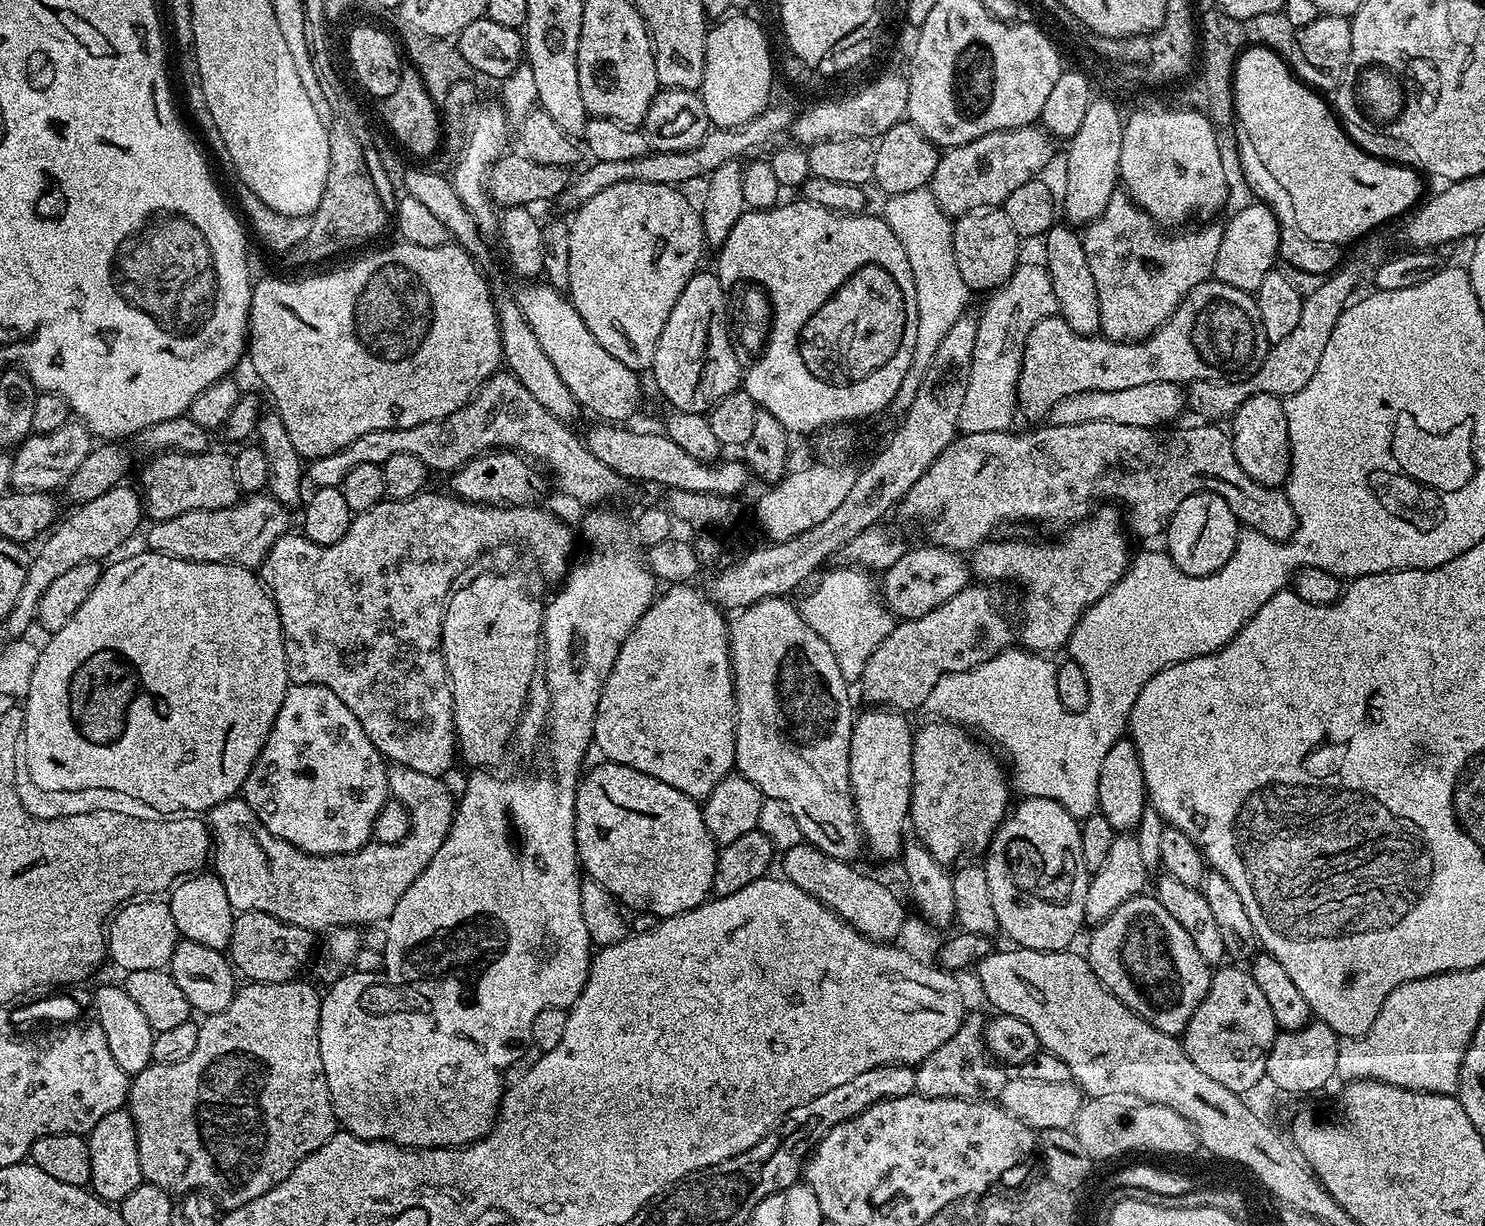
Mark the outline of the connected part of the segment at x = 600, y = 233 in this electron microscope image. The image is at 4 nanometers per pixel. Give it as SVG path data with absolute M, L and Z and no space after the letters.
M627 180L611 184L606 186L606 190L598 190L598 194L594 194L594 198L590 198L585 204L575 209L573 216L576 217L571 217L568 225L570 230L570 282L566 289L567 295L570 297L572 305L578 310L578 314L582 314L582 322L586 322L590 334L594 334L594 338L598 338L598 342L602 342L602 347L610 350L610 354L614 354L614 358L618 358L618 362L630 366L630 370L637 374L643 373L643 368L644 371L651 369L654 362L654 350L658 350L658 338L662 338L666 318L670 318L670 310L674 310L674 302L678 302L682 290L686 290L686 282L690 282L690 278L701 267L700 255L703 254L704 248L706 249L704 227L700 221L697 205L695 203L692 205L680 192L683 191L679 187L670 184L651 184L641 180Z

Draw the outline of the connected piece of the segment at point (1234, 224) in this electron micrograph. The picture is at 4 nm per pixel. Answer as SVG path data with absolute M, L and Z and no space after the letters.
M1252 202L1240 208L1228 224L1223 225L1222 246L1218 246L1218 262L1215 279L1226 282L1226 286L1236 286L1253 294L1262 286L1262 278L1277 267L1280 254L1280 227L1274 214L1262 203Z

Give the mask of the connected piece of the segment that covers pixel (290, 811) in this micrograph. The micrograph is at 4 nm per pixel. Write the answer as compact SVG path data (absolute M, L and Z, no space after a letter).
M292 684L282 702L282 710L278 710L278 718L270 730L268 741L258 754L250 774L244 780L242 798L248 803L250 810L254 810L260 824L266 826L266 830L270 830L270 834L274 834L280 840L285 840L288 844L293 844L300 852L309 852L312 856L341 856L347 852L357 852L359 848L363 848L372 840L374 818L378 818L378 810L382 810L382 806L390 798L388 768L384 757L380 754L380 749L374 746L374 742L370 742L366 730L362 730L362 722L358 722L358 718L354 718L354 714L346 706L346 702L342 702L342 698L338 698L338 694L334 694L334 690L317 684Z

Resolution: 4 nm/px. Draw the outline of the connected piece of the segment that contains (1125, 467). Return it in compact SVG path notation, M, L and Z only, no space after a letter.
M1087 420L1077 424L1049 423L1047 425L1048 428L1040 428L1044 426L1033 427L1036 428L1033 432L1016 432L1017 430L1006 432L965 432L957 435L952 444L946 446L946 450L942 450L942 454L938 454L938 458L929 466L926 474L922 474L922 478L918 478L918 482L914 482L914 486L910 486L910 490L898 505L898 512L901 512L908 520L917 520L918 523L925 524L928 527L929 538L927 539L933 545L940 548L949 548L953 552L964 554L989 539L995 533L992 531L1003 520L1037 520L1040 524L1064 524L1063 526L1068 526L1082 520L1087 515L1086 503L1092 500L1100 500L1096 502L1117 502L1119 505L1122 505L1126 509L1127 527L1130 529L1130 532L1130 527L1132 527L1134 535L1156 536L1159 532L1161 535L1167 529L1174 510L1178 510L1178 506L1182 506L1182 502L1186 502L1186 498L1190 498L1196 492L1209 492L1210 494L1218 494L1222 498L1226 498L1226 506L1230 506L1230 510L1234 510L1234 518L1239 520L1245 529L1251 530L1256 534L1261 532L1266 538L1265 541L1283 542L1290 540L1296 532L1296 515L1294 514L1294 506L1290 506L1288 501L1287 491L1280 488L1267 488L1258 482L1254 482L1254 478L1250 478L1250 474L1246 474L1246 470L1242 470L1242 466L1238 466L1238 458L1234 458L1234 446L1232 445L1231 435L1225 429L1223 432L1222 429L1215 428L1212 424L1215 423L1200 422L1197 428L1169 427L1167 430L1157 430L1154 428L1143 428L1142 426L1126 426L1122 422L1110 422L1109 420Z

